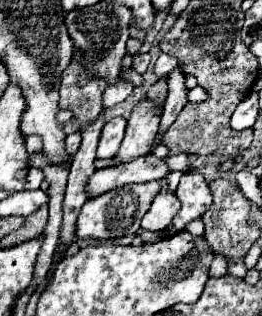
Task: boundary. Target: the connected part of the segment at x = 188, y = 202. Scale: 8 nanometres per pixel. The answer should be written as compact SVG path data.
M197 171L185 173L185 177L181 179L179 189L177 189L175 195L181 201L181 209L175 215L171 225L179 231L183 231L185 225L191 223L193 219L201 217L211 205L211 193L209 193L207 181Z

